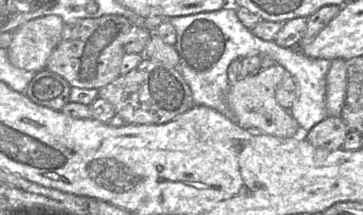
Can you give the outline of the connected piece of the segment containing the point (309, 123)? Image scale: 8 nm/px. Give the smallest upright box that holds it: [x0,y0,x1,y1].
[250,38,331,133]

